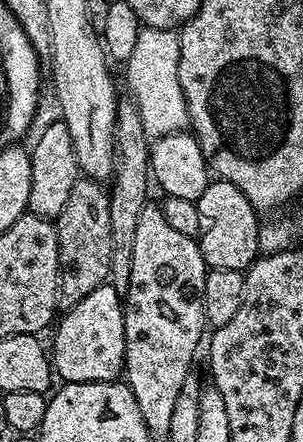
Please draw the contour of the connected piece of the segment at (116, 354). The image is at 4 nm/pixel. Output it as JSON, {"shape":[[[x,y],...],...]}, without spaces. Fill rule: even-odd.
{"shape":[[[105,283],[94,287],[94,291],[90,291],[90,295],[77,301],[67,312],[68,314],[64,318],[61,316],[55,322],[56,334],[52,337],[52,345],[50,341],[50,360],[55,376],[64,383],[117,380],[124,371],[124,302],[122,296],[112,284]]]}

